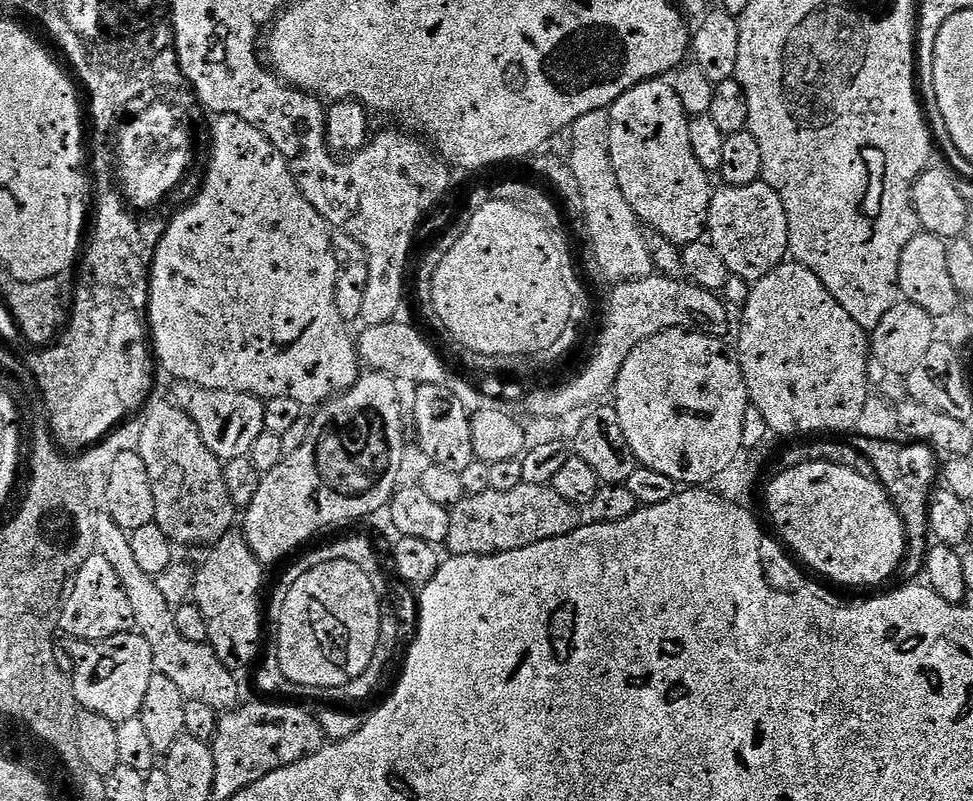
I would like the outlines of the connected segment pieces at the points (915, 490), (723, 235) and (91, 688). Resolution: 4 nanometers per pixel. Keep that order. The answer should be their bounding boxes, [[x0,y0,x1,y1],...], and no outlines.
[[859,439,938,561],[707,182,789,282],[70,634,154,726]]

